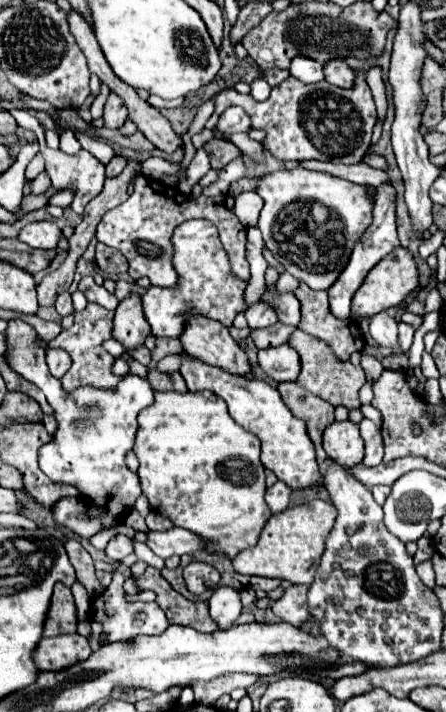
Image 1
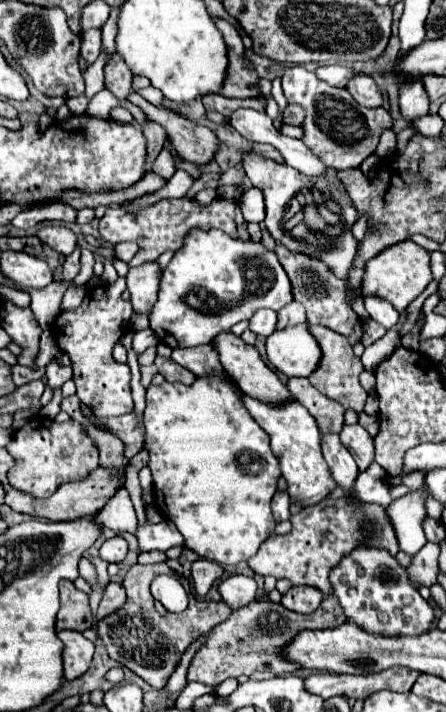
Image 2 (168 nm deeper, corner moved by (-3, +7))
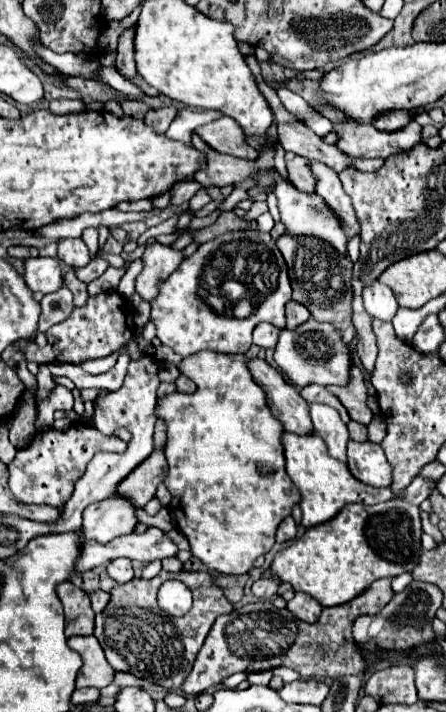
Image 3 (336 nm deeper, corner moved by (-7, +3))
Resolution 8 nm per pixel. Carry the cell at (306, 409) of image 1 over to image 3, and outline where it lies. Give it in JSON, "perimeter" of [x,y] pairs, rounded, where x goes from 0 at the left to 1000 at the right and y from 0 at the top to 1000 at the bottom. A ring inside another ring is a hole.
{"perimeter":[[[720,541],[679,544],[679,546],[675,546],[675,558],[679,558],[688,566],[724,566],[724,569],[738,569],[738,572],[756,574],[760,583],[765,583],[765,588],[769,588],[769,594],[783,594],[783,583],[778,583],[778,577],[774,577],[774,572],[769,572],[765,563],[760,563],[751,555],[742,555],[729,544],[720,544]]]}

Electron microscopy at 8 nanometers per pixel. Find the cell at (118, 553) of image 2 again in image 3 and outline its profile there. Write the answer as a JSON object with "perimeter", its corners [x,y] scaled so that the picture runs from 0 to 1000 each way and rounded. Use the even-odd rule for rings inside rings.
{"perimeter":[[[267,782],[267,785],[253,785],[244,794],[240,794],[240,805],[249,813],[258,813],[262,819],[285,819],[298,813],[298,796],[294,796],[294,788],[280,785],[280,782]]]}

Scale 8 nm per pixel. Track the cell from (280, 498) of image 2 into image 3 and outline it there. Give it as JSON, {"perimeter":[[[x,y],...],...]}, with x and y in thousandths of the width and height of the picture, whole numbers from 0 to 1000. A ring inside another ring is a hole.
{"perimeter":[[[648,723],[648,726],[639,726],[639,729],[630,732],[630,737],[626,737],[626,743],[621,743],[621,760],[626,760],[626,763],[648,760],[648,757],[661,754],[661,749],[666,749],[666,737],[661,737],[661,729]]]}

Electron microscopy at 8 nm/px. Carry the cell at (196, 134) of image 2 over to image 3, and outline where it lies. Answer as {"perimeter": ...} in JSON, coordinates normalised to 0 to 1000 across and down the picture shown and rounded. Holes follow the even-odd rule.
{"perimeter":[[[433,190],[433,204],[460,218],[460,232],[437,240],[437,251],[451,257],[451,263],[531,260],[545,251],[563,249],[563,243],[576,237],[563,226],[469,209],[469,204],[446,190]]]}

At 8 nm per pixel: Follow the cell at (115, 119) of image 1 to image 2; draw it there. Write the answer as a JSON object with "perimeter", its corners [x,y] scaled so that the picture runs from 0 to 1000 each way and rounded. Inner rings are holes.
{"perimeter":[[[253,74],[249,83],[235,91],[235,119],[240,119],[240,125],[253,133],[280,139],[294,131],[294,111],[298,111],[298,103],[280,91],[280,86],[271,86],[271,80],[262,80]]]}

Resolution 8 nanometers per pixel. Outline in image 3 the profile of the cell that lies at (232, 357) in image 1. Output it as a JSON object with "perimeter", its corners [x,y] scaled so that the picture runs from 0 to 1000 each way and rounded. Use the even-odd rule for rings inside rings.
{"perimeter":[[[558,504],[554,513],[572,538],[594,549],[599,569],[612,586],[621,586],[635,600],[657,608],[697,608],[702,594],[693,586],[693,569],[670,555],[670,549],[648,541],[635,527],[612,518],[594,504]]]}

